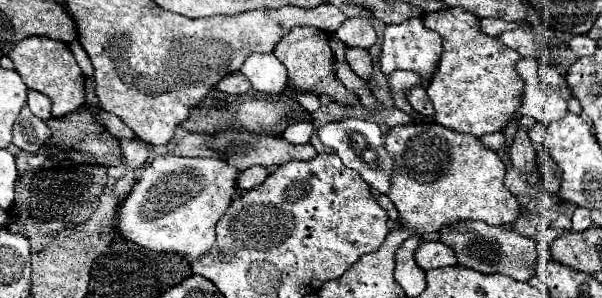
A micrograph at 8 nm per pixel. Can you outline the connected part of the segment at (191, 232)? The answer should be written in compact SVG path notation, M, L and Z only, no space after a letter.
M156 156L144 166L144 172L134 186L132 194L122 202L118 210L118 230L126 240L132 240L152 252L174 252L186 262L194 262L204 256L216 242L216 224L230 208L232 200L240 196L238 178L240 170L230 166L222 158L180 158L180 156Z

